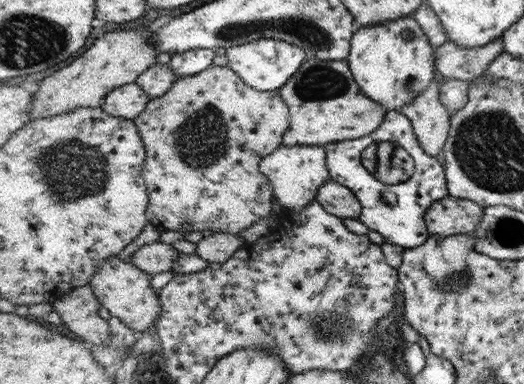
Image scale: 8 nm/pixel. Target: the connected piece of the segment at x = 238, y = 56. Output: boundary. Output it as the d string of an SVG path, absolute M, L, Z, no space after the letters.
M263 38L227 49L227 67L241 76L249 87L257 91L276 91L286 85L301 69L310 53L287 40Z

